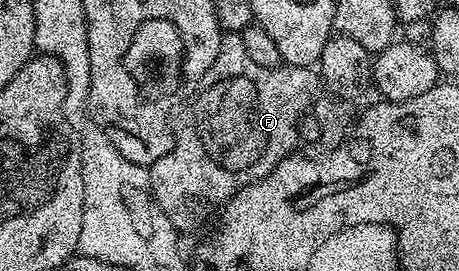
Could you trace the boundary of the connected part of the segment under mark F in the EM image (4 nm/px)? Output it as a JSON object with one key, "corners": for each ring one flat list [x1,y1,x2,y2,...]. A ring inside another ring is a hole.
{"corners":[[224,34,213,65,201,77,193,94,178,108,173,119,175,143,156,163,150,164,151,192,161,205,165,217,180,233,195,231,211,214,227,203,243,187,265,178,282,159,296,150,299,143,299,122,312,106,311,94,321,79,311,67,257,65,248,56,242,34]]}

